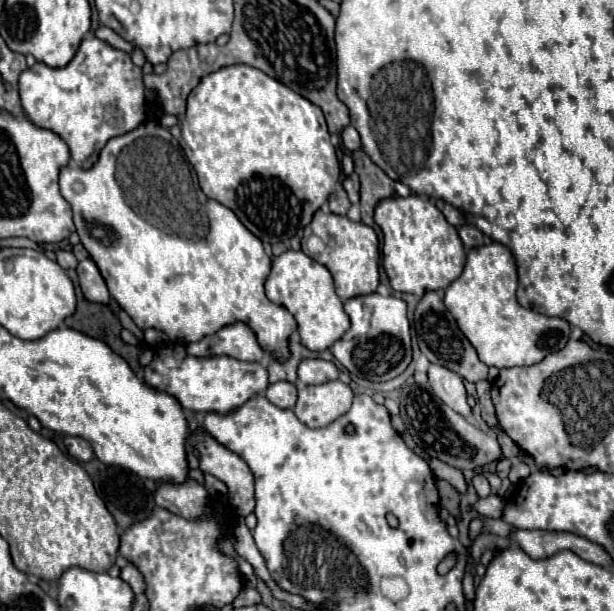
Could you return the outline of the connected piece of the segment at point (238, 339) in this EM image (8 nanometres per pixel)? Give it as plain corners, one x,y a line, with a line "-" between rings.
245,322
229,324
215,334
205,336
199,342
187,344
191,356
231,356
245,362
259,362
265,356
265,350
259,346
255,332

